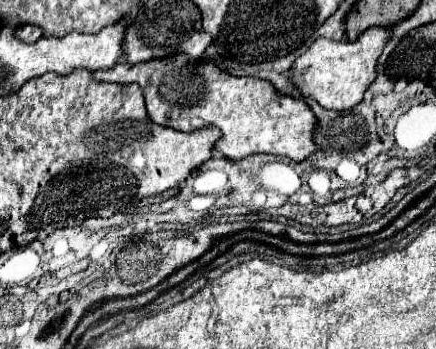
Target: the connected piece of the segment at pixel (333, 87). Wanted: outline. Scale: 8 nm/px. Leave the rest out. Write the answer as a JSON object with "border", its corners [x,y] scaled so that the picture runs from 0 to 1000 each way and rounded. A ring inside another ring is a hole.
{"border":[[[846,77],[819,117],[764,117],[732,106],[672,186],[672,238],[686,244],[695,278],[722,278],[745,312],[805,312],[865,221],[865,169],[897,112],[892,77]]]}

